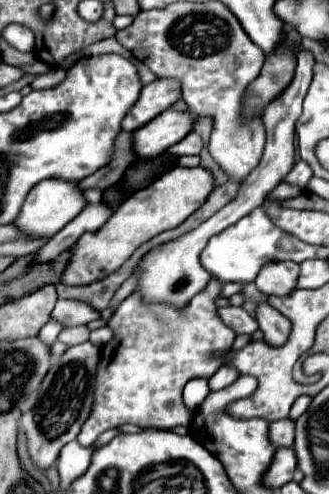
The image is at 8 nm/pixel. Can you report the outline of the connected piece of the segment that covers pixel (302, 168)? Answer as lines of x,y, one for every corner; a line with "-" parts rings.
301,159
301,161
297,161
297,163
295,163
295,167
291,169
291,173
289,173
283,181
291,183
291,185
299,185
301,189
305,189
307,181
311,179
311,175
313,175
313,171
311,171
309,163
305,163
305,161

